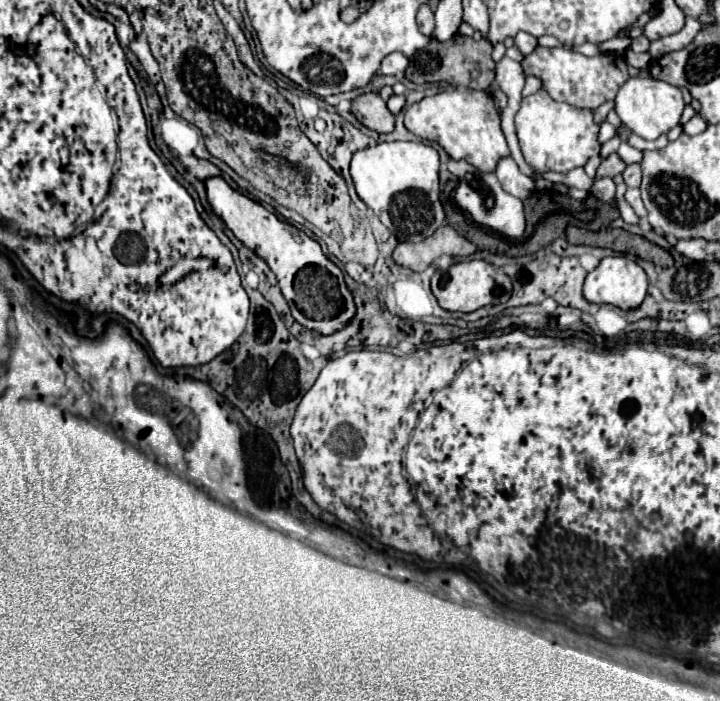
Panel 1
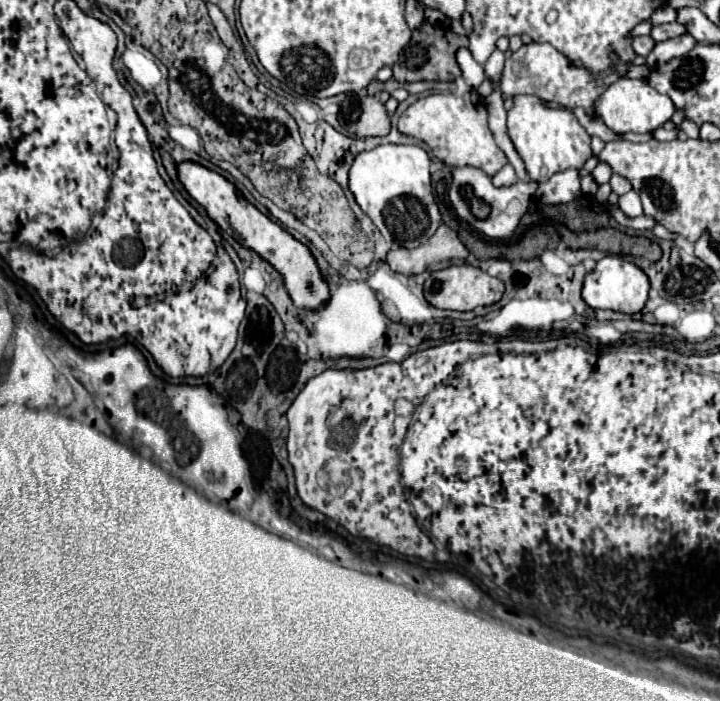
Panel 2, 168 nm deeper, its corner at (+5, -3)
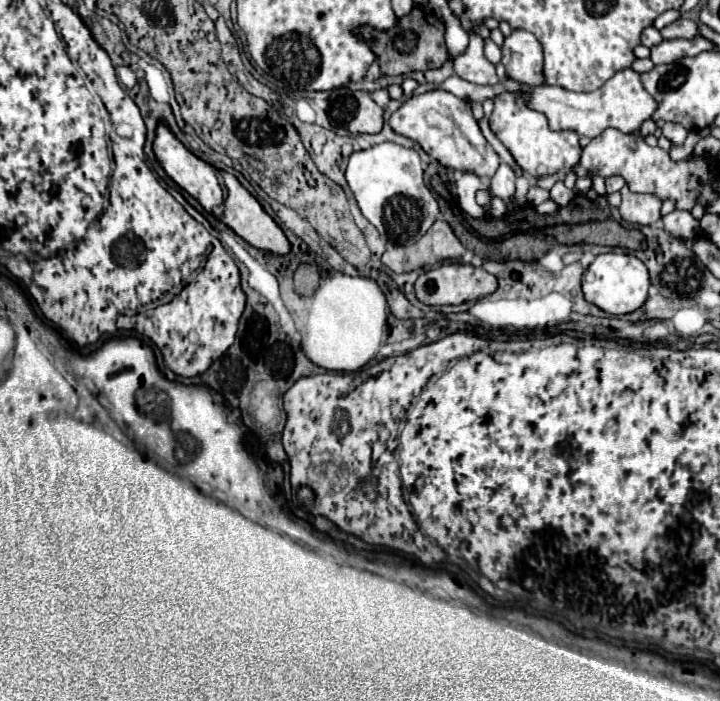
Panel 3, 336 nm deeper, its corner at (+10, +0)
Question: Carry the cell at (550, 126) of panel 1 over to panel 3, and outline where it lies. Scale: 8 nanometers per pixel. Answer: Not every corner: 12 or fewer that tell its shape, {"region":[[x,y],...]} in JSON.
{"region":[[514,93],[494,99],[490,129],[524,173],[572,169],[576,131],[552,131]]}

